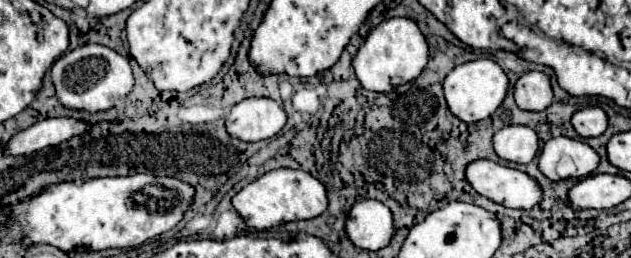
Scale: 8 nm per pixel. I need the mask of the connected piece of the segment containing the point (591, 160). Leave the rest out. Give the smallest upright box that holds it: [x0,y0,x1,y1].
[538,136,598,180]

